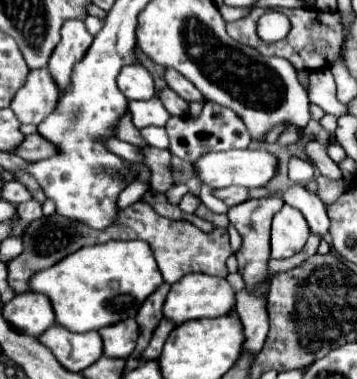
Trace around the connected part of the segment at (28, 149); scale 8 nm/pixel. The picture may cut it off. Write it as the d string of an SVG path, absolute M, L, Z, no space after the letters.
M40 133L28 135L18 149L18 155L24 157L26 161L32 161L32 163L46 159L46 157L54 157L56 153L58 153L56 145L50 143L48 139L44 139L44 137L40 137Z

